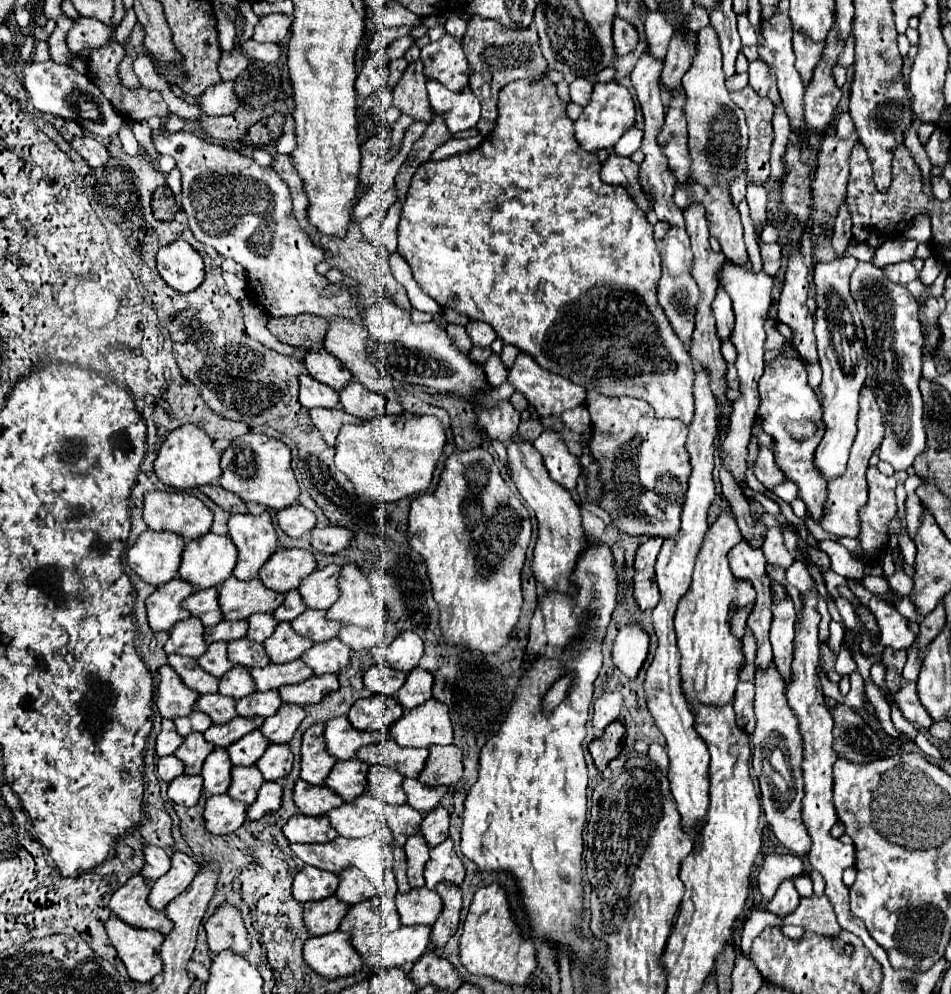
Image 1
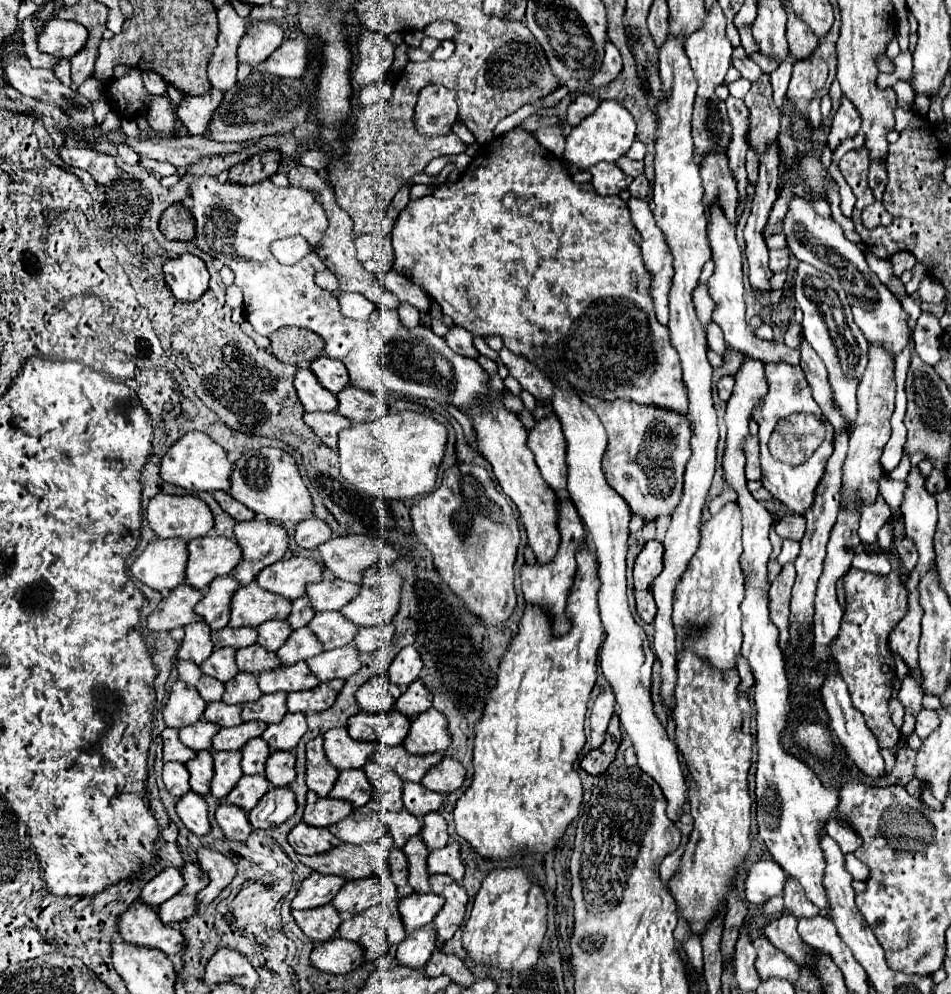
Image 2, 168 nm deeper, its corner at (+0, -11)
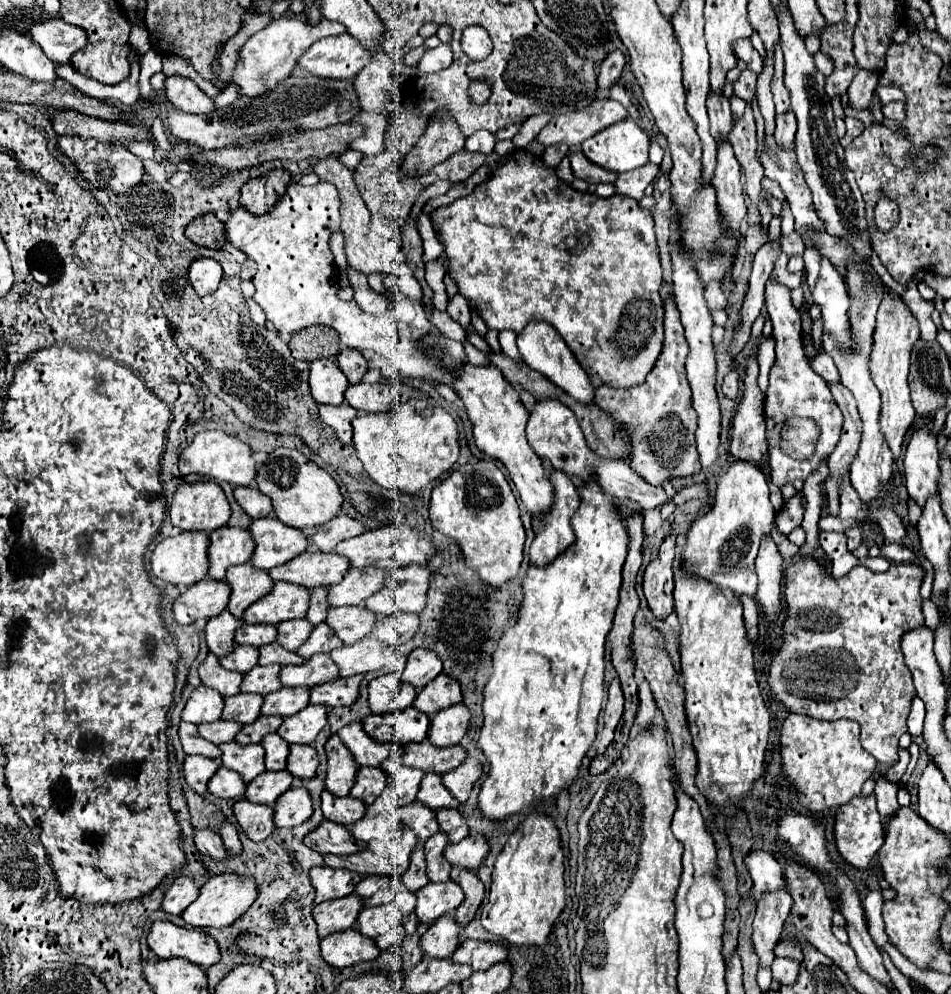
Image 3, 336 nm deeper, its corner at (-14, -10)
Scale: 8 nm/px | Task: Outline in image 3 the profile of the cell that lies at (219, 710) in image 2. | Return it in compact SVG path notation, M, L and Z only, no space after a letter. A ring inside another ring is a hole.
M237 693L233 697L225 697L223 719L233 719L243 725L253 723L259 717L261 705L263 705L263 697L255 693Z

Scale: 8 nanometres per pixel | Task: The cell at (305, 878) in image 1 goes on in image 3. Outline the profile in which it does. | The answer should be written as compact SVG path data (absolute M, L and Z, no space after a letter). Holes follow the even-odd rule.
M323 865L323 867L313 867L309 871L309 879L311 885L315 887L315 903L323 903L327 899L339 899L353 893L361 877L345 869L333 869Z

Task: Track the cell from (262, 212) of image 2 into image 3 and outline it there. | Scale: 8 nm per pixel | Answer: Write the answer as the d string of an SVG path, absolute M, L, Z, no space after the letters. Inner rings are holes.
M291 183L287 187L287 193L283 195L283 201L275 205L275 209L267 215L251 215L243 207L237 207L229 213L229 219L225 221L227 229L227 241L241 249L247 257L257 261L257 273L253 277L255 283L255 295L253 299L265 309L267 319L275 323L279 333L295 333L309 325L329 325L339 331L341 343L351 349L359 349L365 353L385 353L399 345L399 333L397 325L389 317L377 317L363 313L363 309L355 301L341 301L337 297L337 287L331 285L331 279L335 275L335 261L333 253L329 249L329 237L339 231L341 217L339 217L339 193L333 185L317 183L313 187L301 187L297 183Z

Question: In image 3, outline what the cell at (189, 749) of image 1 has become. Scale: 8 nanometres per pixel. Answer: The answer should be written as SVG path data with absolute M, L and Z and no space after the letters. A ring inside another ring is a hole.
M219 767L219 771L209 781L209 791L221 799L235 799L237 801L239 797L245 795L245 787L247 785L239 777L239 773L225 769L225 767Z

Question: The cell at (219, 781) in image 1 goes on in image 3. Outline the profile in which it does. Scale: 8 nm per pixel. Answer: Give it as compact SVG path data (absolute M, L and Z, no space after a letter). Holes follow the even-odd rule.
M235 741L219 745L221 749L221 763L227 769L237 771L245 783L253 781L259 773L265 771L265 749L263 745L239 745Z

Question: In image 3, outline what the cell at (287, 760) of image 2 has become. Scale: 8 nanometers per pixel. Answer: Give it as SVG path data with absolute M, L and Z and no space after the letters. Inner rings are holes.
M291 745L291 753L287 757L287 771L293 777L299 777L299 779L313 777L317 771L317 765L319 765L319 759L313 745Z

